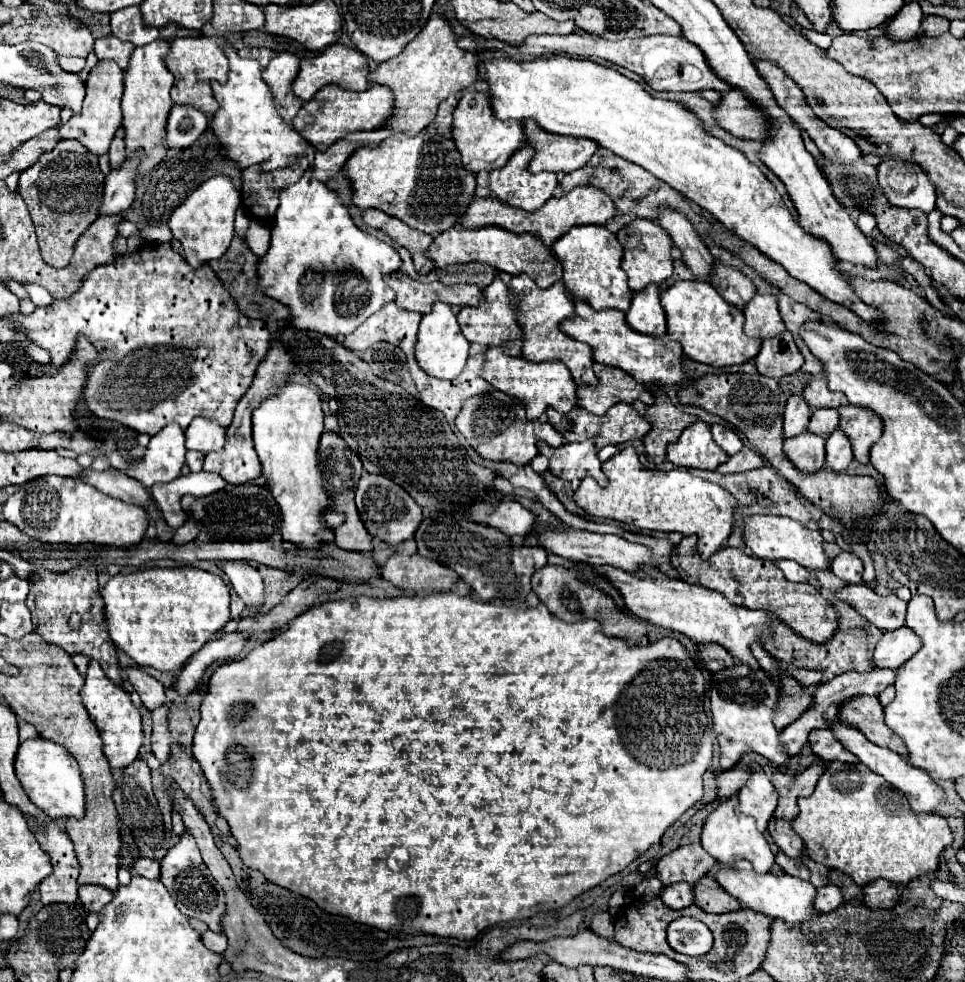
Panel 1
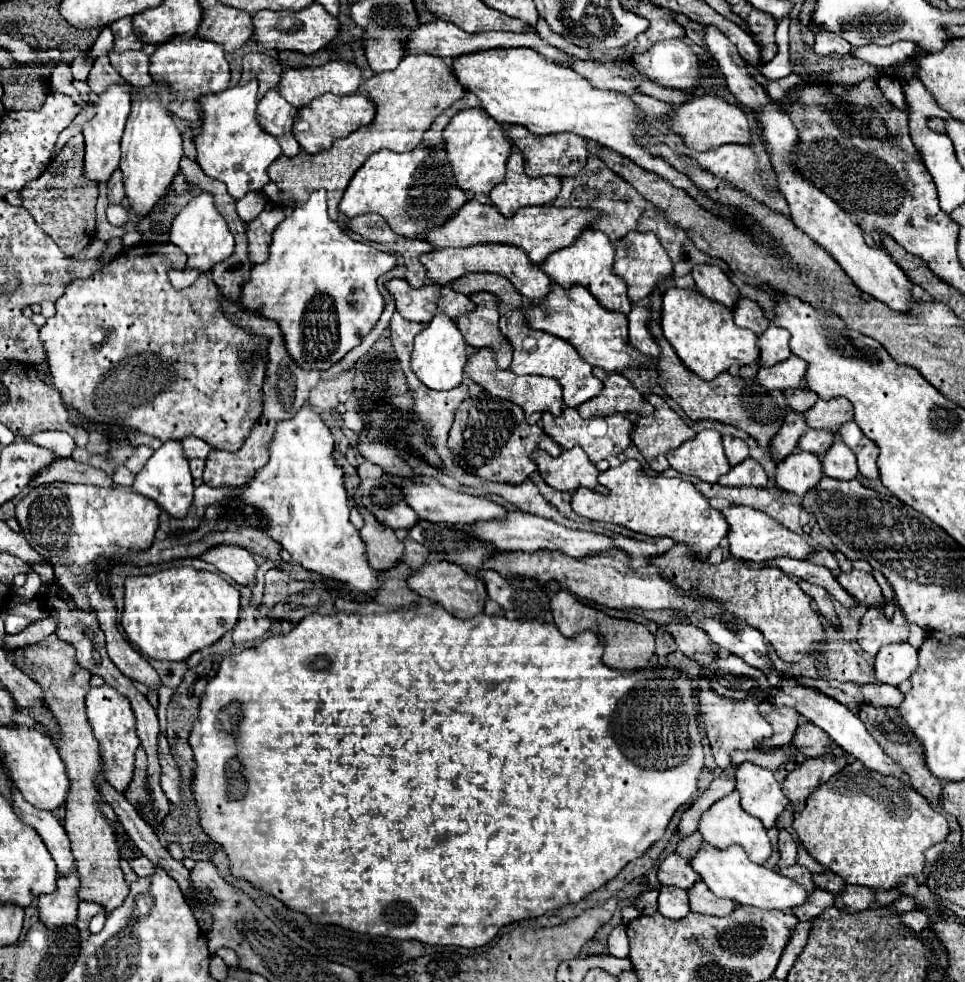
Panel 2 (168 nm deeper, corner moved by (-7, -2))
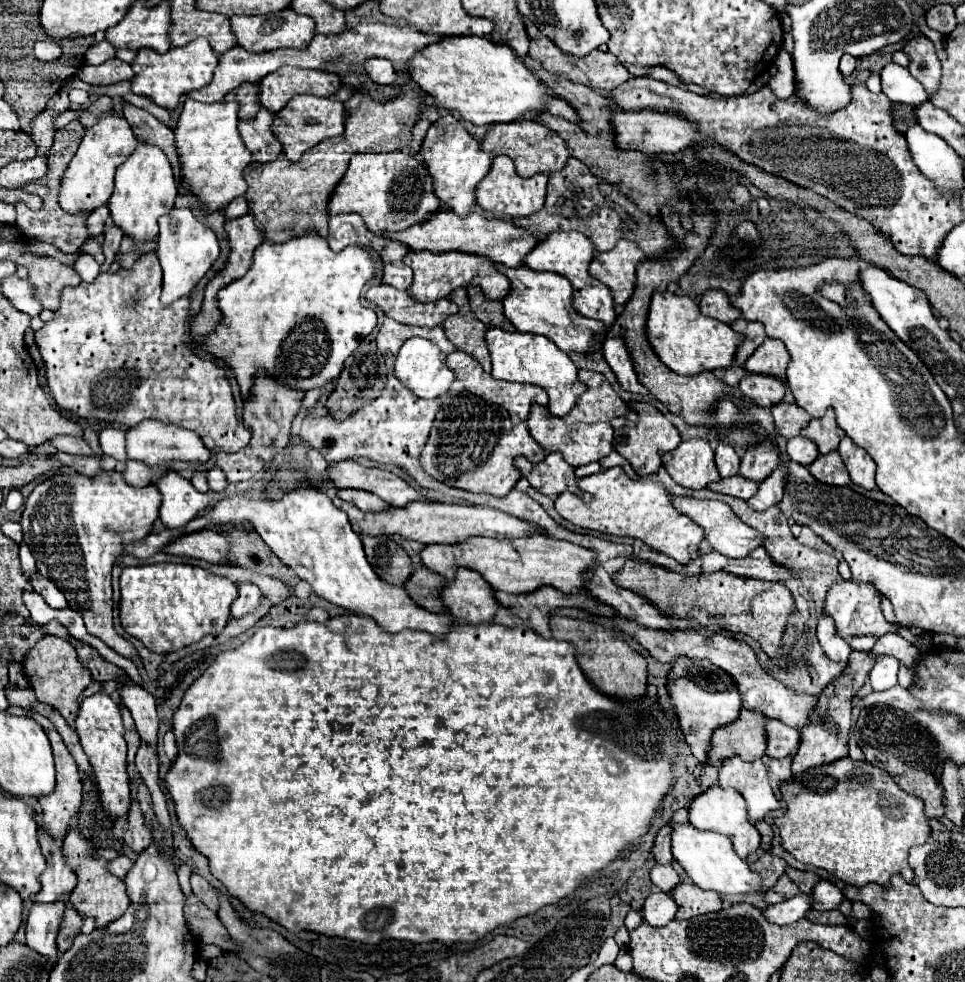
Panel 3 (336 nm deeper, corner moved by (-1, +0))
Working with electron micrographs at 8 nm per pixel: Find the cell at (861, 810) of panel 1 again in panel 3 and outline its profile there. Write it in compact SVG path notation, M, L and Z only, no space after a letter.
M842 758L784 782L782 796L786 800L786 814L776 818L774 824L780 830L782 846L796 860L824 868L850 886L866 886L876 882L886 888L892 874L902 874L906 882L914 880L914 870L908 864L908 850L928 840L930 824L924 814L924 802L914 794L906 794L894 778L886 774L886 770L880 770L868 762Z

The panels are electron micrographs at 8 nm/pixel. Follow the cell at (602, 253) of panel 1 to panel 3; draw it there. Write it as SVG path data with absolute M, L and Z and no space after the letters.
M552 232L548 234L528 256L526 256L526 266L530 270L546 270L546 272L556 272L562 274L564 278L570 280L570 284L574 286L574 308L586 316L586 318L594 318L594 320L602 320L606 322L606 326L610 326L616 318L614 312L614 300L610 294L610 288L606 288L602 282L598 282L590 272L588 266L594 258L594 244L590 244L590 238L586 238L584 234L578 232Z

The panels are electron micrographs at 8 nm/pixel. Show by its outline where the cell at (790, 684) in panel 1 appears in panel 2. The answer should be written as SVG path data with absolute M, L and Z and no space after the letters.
M760 704L760 714L768 720L768 724L772 726L774 734L768 740L760 742L762 750L770 750L770 748L782 748L788 746L792 742L794 730L800 722L800 716L796 712L792 712L792 708L768 708L768 704Z

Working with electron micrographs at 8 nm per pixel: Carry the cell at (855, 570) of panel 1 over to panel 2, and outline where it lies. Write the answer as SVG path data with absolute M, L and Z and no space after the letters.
M860 570L842 572L838 576L838 582L848 594L852 594L852 598L860 606L866 606L866 608L872 608L872 606L884 608L886 606L886 602L882 598L882 590L880 590L880 586L872 574L866 574Z

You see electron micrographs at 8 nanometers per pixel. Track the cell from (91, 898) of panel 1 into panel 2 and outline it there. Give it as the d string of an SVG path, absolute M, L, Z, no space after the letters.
M80 902L78 906L78 918L76 918L76 928L80 932L80 936L88 936L88 924L90 924L90 918L96 916L98 912L104 912L104 908L100 904L94 904L94 902Z

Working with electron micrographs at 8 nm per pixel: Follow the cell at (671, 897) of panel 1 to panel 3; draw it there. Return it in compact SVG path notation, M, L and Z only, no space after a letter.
M654 892L642 906L642 918L652 926L666 926L676 916L676 902L666 892Z

